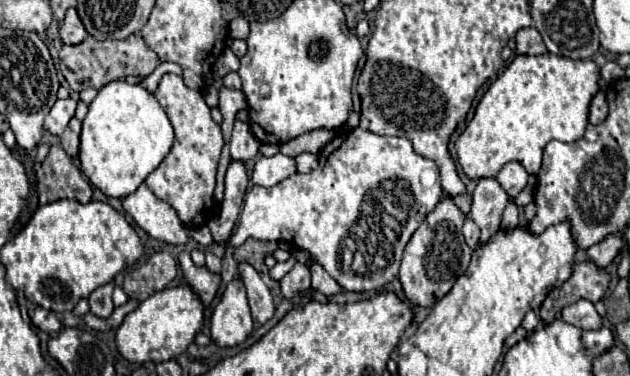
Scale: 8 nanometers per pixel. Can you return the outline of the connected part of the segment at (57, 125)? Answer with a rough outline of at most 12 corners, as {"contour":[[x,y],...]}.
{"contour":[[58,99],[44,119],[44,129],[60,135],[74,117],[76,101]]}

